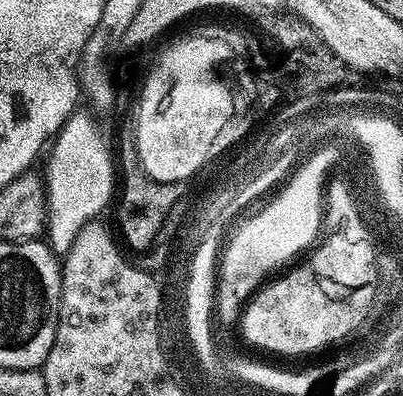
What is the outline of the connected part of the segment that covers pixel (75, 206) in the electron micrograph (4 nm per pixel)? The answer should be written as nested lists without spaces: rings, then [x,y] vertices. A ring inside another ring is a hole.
[[[78,119],[66,121],[66,123],[63,125],[63,128],[59,130],[57,136],[54,138],[53,144],[50,146],[50,149],[51,158],[49,158],[47,161],[47,173],[45,172],[45,184],[47,186],[47,227],[45,230],[45,237],[51,246],[52,253],[56,255],[62,255],[69,251],[69,247],[73,243],[73,239],[77,237],[77,231],[79,231],[81,227],[87,225],[88,221],[96,220],[96,218],[100,216],[99,212],[101,212],[102,209],[110,203],[110,201],[112,204],[113,195],[111,199],[111,192],[113,192],[114,194],[117,189],[117,169],[116,166],[113,164],[112,150],[111,153],[109,150],[107,150],[107,145],[105,142],[103,142],[102,135],[99,134],[98,129],[91,121],[78,121]]]

